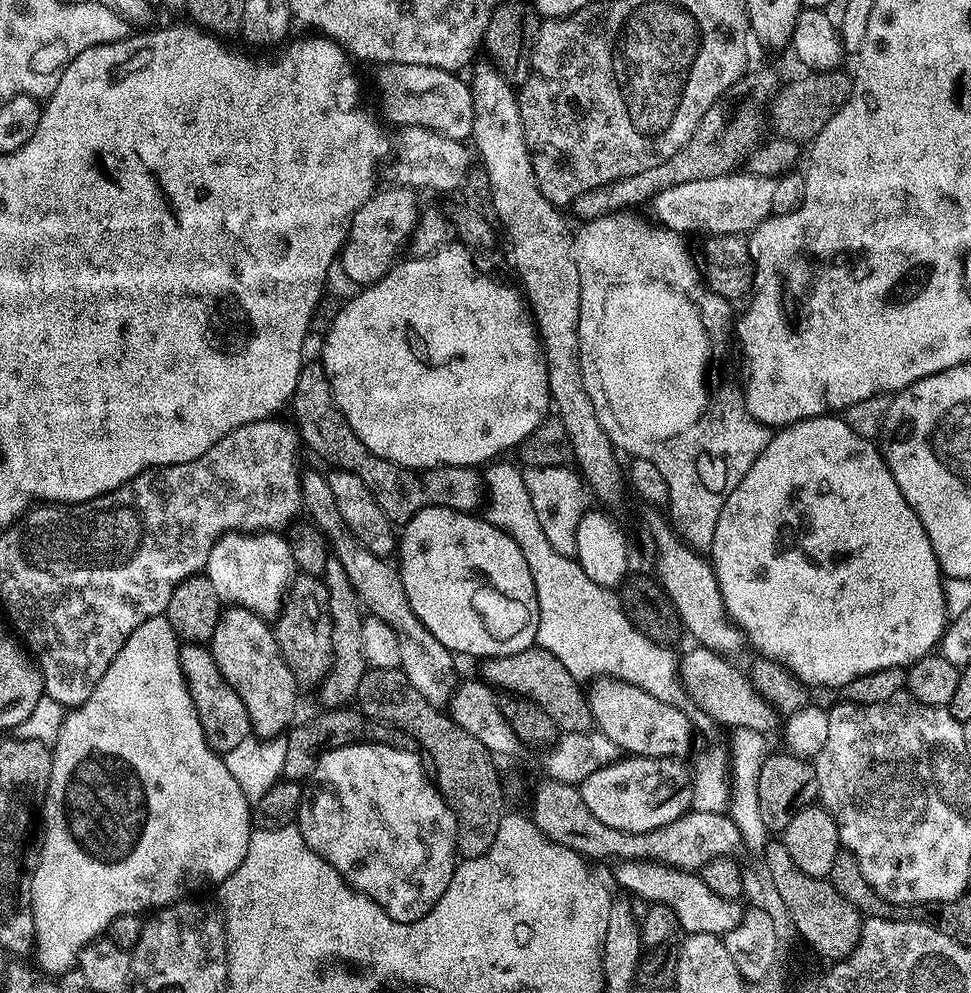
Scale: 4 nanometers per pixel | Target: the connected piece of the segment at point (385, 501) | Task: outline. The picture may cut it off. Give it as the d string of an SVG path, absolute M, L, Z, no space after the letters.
M305 363L300 370L300 377L296 383L296 393L292 395L290 409L292 408L291 419L298 425L298 435L305 445L308 444L325 460L342 472L353 472L374 494L378 506L382 506L382 514L392 521L393 525L403 526L412 519L414 514L418 514L423 508L453 508L455 512L475 513L476 507L481 507L486 496L486 485L484 477L475 467L454 466L453 468L441 466L438 468L426 468L417 470L414 468L403 468L389 460L383 460L374 455L370 450L366 450L363 442L354 434L354 430L348 424L348 419L340 413L340 407L336 404L336 399L332 397L332 388L328 384L328 378L324 375L324 369L319 363Z

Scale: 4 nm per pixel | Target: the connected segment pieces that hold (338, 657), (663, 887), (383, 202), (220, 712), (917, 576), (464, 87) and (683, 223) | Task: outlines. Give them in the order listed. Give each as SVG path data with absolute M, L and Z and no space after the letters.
M329 555L322 575L322 583L326 589L326 607L332 619L332 669L327 679L319 687L320 700L325 709L347 705L358 690L358 682L362 682L362 674L366 670L362 658L362 605L356 595L350 578L346 578L346 570L342 570L342 562Z
M621 859L614 870L615 880L629 893L636 893L646 902L669 905L679 919L680 928L694 934L714 934L723 937L738 926L744 917L745 905L740 900L727 900L710 890L704 880L692 880L695 871L675 868L655 861Z
M388 186L388 189L373 192L372 197L356 211L350 222L348 236L338 257L346 274L361 286L377 284L397 259L396 251L403 249L415 228L418 219L417 193L403 186Z
M181 643L180 669L209 748L223 754L234 750L234 746L240 745L247 736L253 735L246 706L242 706L242 700L238 698L236 691L226 682L226 678L222 678L218 662L214 662L212 657L211 647Z
M836 414L809 416L807 420L785 424L773 435L766 450L754 458L754 466L746 470L742 482L738 482L726 498L722 514L718 514L710 563L722 590L724 609L746 637L747 643L749 640L763 659L777 660L809 686L817 684L820 688L840 690L845 684L854 682L856 676L865 676L874 670L904 668L915 660L921 660L939 645L950 619L944 601L940 563L934 554L934 546L930 546L930 538L926 538L922 522L918 522L918 514L914 514L906 498L902 498L902 490L898 490L898 482L894 482L894 474L890 474L879 447L873 441L854 434L854 430L850 430L844 419Z
M386 64L375 69L376 92L380 95L380 112L395 126L418 126L426 130L434 130L446 138L467 141L472 134L472 89L467 83L459 80L456 72L447 72L434 66L418 66L417 64Z
M737 170L718 178L698 179L664 190L651 201L650 208L656 211L655 219L674 234L706 229L711 235L745 235L771 217L775 186L773 177Z

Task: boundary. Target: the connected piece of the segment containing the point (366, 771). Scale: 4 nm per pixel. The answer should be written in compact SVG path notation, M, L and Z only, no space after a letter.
M371 742L351 744L350 746L342 746L338 750L321 752L311 776L303 785L304 801L300 803L298 817L298 827L302 838L308 844L308 848L314 850L326 862L330 862L334 866L334 870L338 870L338 874L347 884L351 884L356 891L363 896L368 896L374 903L380 905L386 914L390 914L392 920L397 920L403 924L409 924L418 918L422 918L435 906L438 898L442 898L446 886L450 886L452 871L455 870L458 863L456 815L453 814L452 807L444 801L444 796L436 787L433 777L429 773L428 776L424 773L424 768L420 765L420 758L415 752L398 750L388 744L373 744Z

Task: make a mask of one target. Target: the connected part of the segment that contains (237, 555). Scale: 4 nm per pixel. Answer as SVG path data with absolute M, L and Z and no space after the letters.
M229 534L216 541L210 550L206 575L214 586L214 594L218 594L221 602L228 606L248 608L263 618L280 616L290 585L298 572L292 557L292 545L282 537L280 534Z

